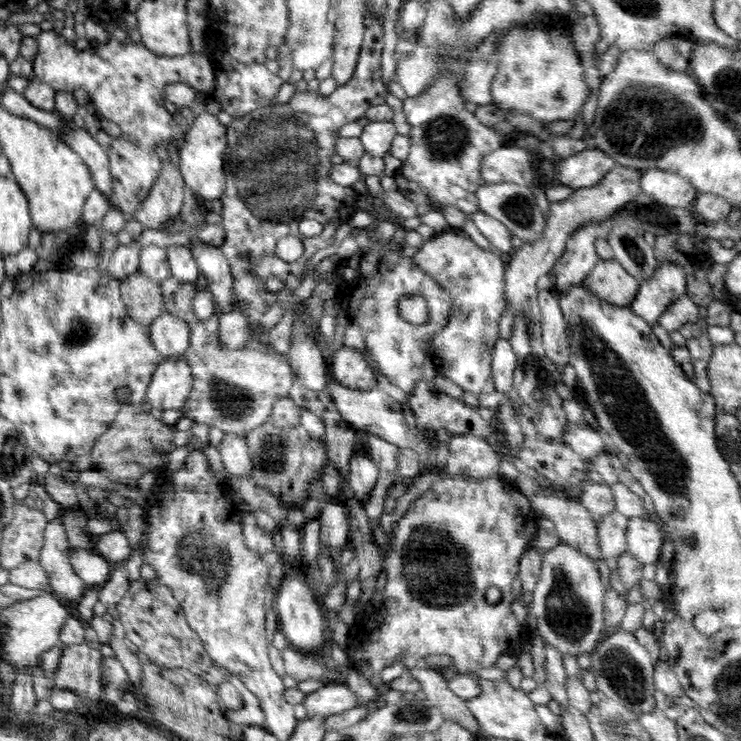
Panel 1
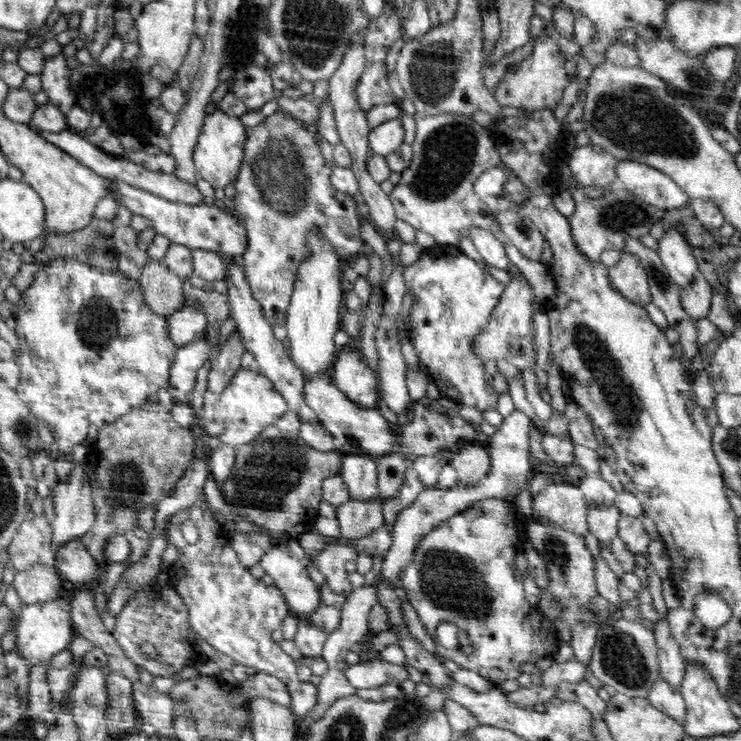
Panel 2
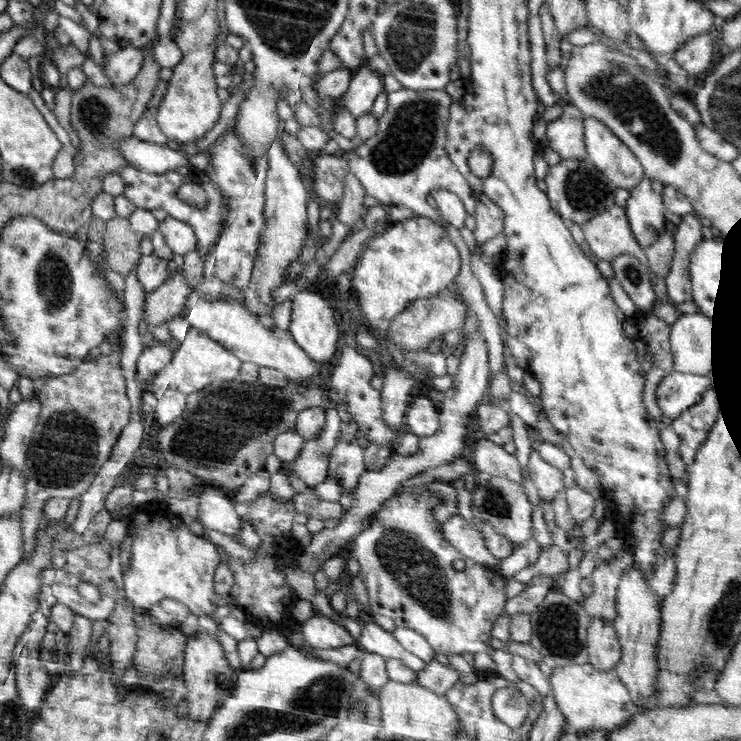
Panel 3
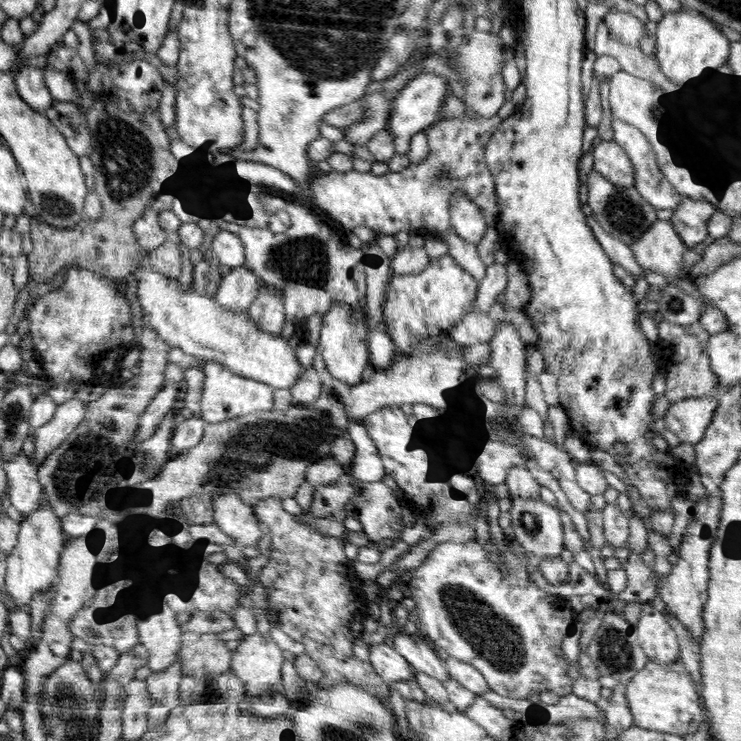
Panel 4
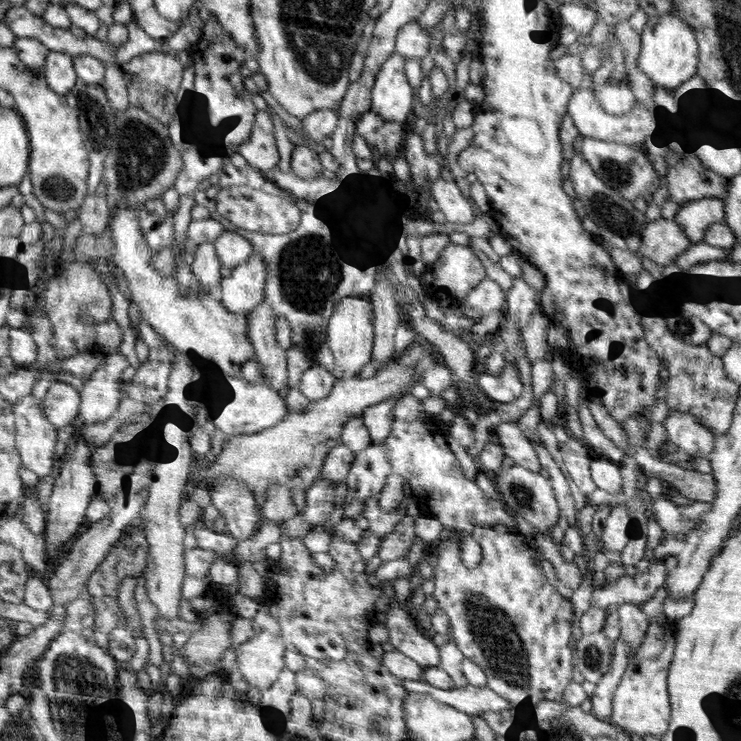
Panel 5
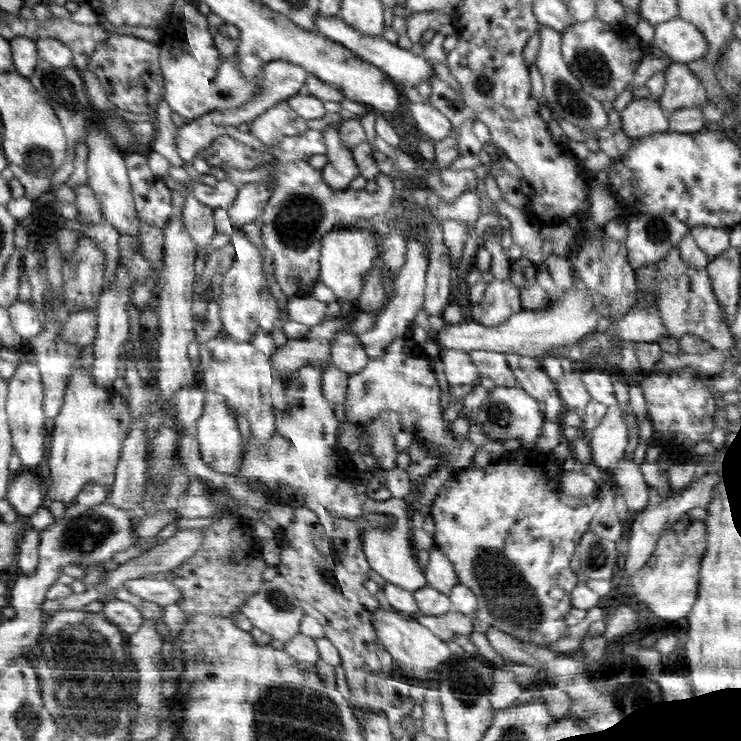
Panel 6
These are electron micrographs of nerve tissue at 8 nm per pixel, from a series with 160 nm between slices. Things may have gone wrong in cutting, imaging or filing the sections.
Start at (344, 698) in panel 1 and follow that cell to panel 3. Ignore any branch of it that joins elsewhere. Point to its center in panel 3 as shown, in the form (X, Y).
(320, 632)

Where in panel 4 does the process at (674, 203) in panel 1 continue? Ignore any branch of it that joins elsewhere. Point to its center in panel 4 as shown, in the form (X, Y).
(656, 191)

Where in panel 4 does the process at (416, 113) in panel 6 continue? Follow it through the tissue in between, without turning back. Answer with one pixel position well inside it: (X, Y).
(467, 222)

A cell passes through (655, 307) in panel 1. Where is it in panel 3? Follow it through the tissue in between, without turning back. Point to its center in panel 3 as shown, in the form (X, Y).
(645, 209)

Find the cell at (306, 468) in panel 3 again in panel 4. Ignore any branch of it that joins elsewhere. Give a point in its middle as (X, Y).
(369, 467)

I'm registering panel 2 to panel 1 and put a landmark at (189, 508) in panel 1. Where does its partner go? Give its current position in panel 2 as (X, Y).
(191, 515)

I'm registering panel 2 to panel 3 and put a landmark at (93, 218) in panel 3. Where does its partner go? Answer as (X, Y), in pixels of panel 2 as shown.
(135, 256)

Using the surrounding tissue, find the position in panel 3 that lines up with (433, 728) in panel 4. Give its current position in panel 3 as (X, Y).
(374, 693)

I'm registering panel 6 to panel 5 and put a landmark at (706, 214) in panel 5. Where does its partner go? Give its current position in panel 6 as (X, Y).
(676, 99)

